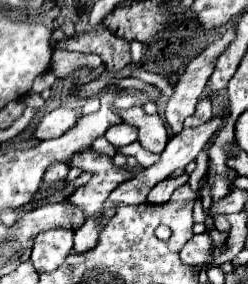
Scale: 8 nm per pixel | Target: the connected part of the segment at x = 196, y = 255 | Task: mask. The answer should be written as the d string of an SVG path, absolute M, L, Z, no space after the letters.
M204 232L204 234L198 234L198 236L192 236L182 252L180 252L180 260L186 264L186 266L204 266L208 260L210 260L210 236Z

